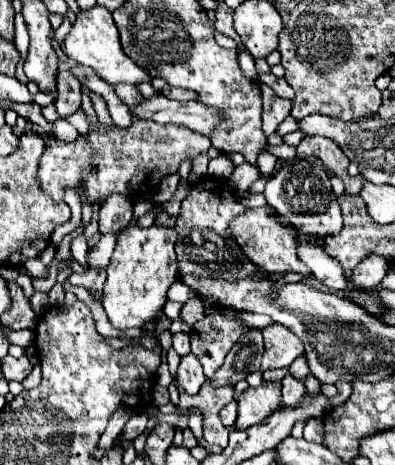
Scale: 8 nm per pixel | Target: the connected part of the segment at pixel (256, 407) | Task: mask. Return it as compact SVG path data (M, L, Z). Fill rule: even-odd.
M261 383L255 389L245 389L239 395L235 429L247 429L251 425L261 423L279 405L281 405L281 383Z

